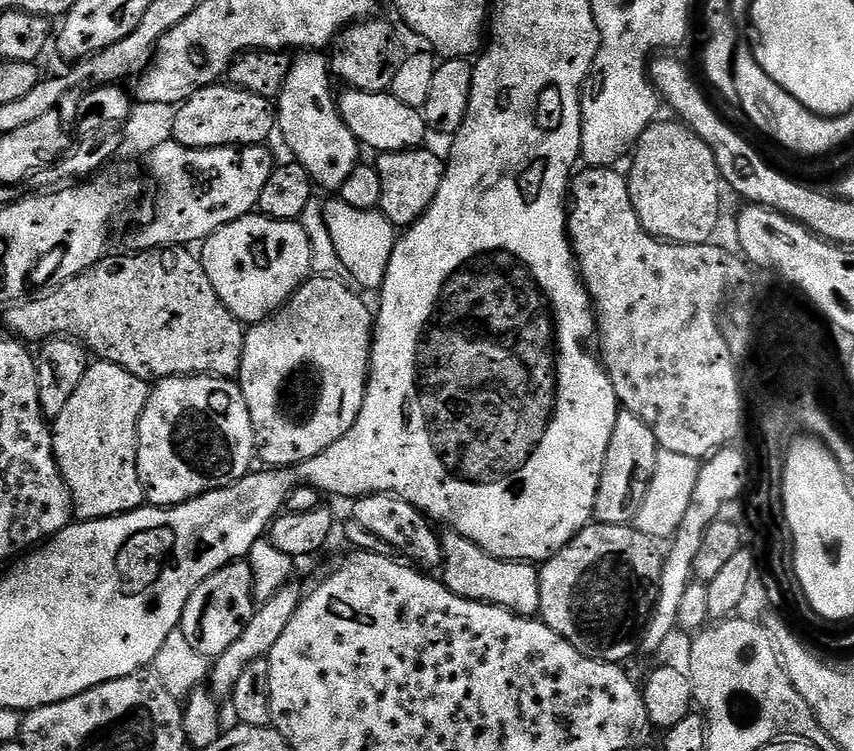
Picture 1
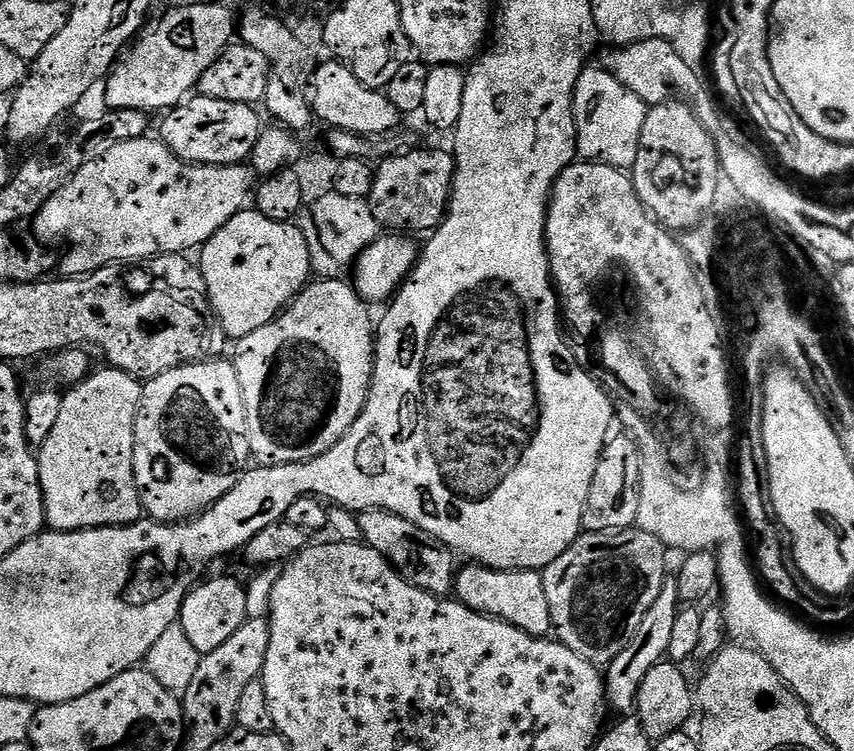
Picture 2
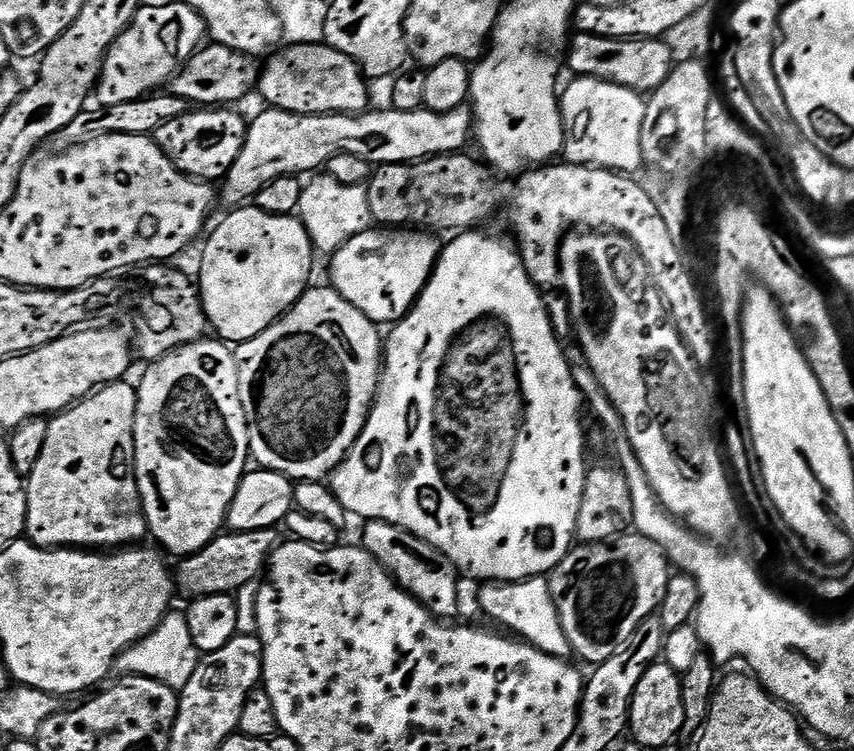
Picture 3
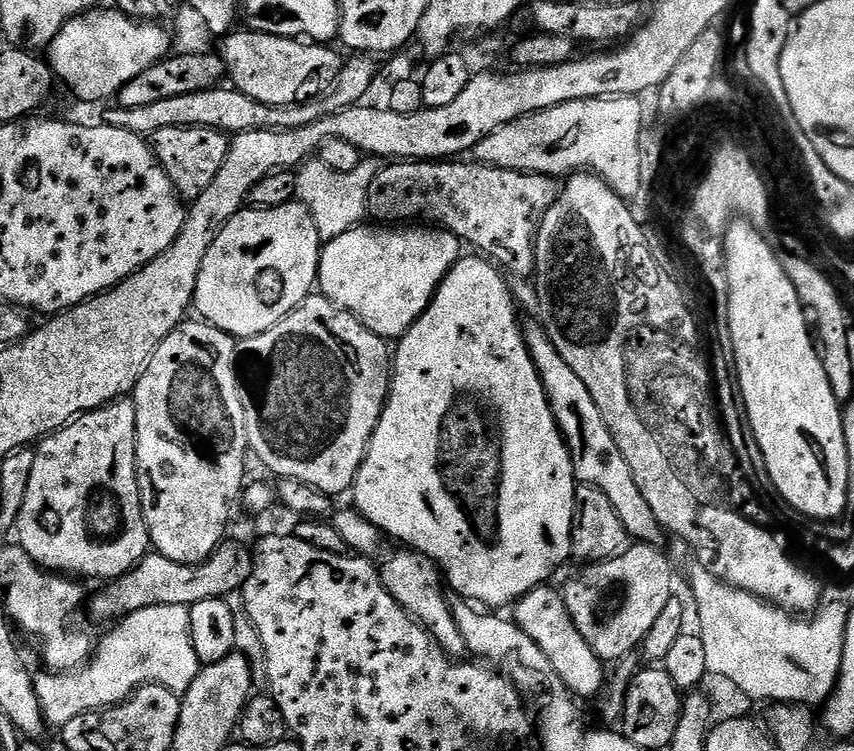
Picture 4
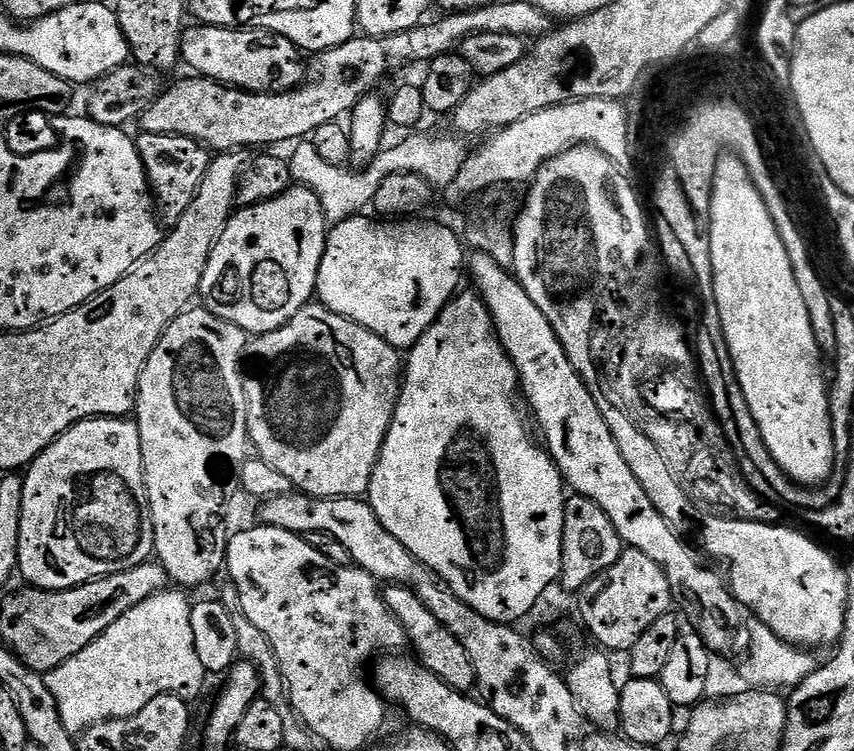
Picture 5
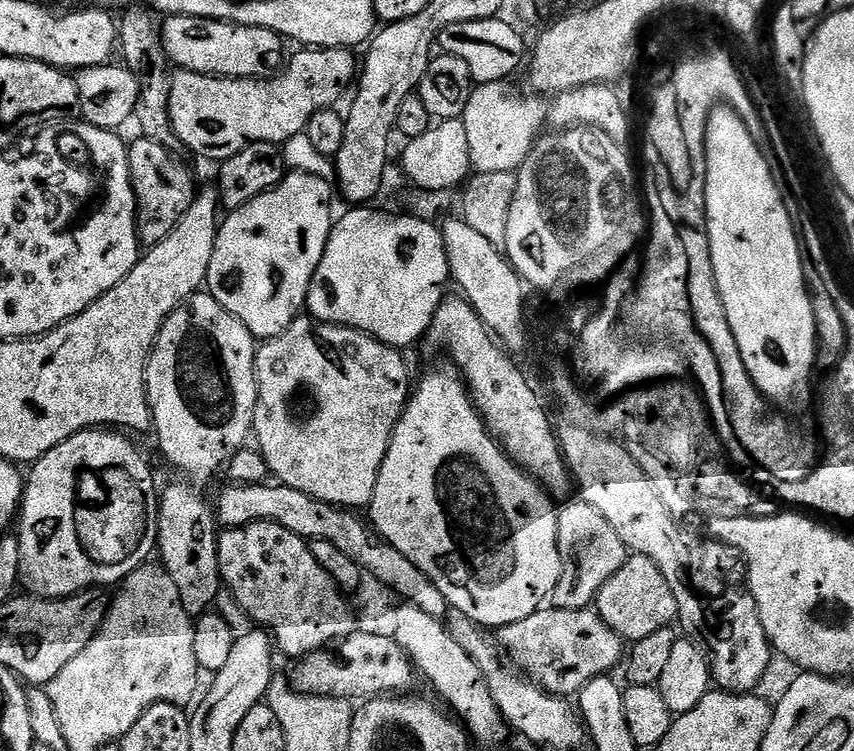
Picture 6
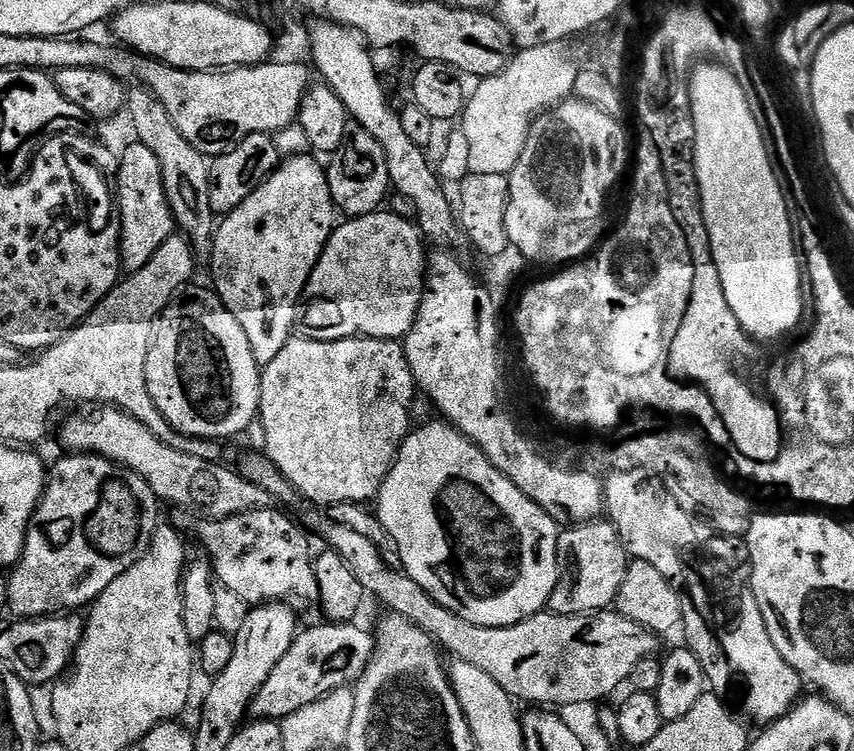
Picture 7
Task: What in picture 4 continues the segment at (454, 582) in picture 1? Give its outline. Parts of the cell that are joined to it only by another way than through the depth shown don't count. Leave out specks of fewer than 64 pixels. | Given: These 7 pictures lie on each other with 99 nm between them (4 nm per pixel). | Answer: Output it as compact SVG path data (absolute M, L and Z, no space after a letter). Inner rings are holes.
M541 586L530 590L524 597L517 600L514 605L514 619L519 628L534 642L538 642L538 650L546 654L548 668L553 676L563 682L573 697L596 696L599 697L606 688L606 672L604 676L605 661L590 650L590 642L582 638L578 626L574 626L574 618L570 618L570 610L566 610L566 602L559 591L552 586Z

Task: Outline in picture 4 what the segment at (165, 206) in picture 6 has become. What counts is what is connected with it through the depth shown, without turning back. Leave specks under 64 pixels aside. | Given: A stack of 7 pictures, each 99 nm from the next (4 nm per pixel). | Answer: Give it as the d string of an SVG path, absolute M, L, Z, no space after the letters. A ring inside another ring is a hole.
M166 126L166 130L158 130L150 138L156 161L166 170L176 195L185 202L198 199L202 190L214 182L218 170L222 170L222 162L226 162L229 143L229 133L219 132L216 128Z

